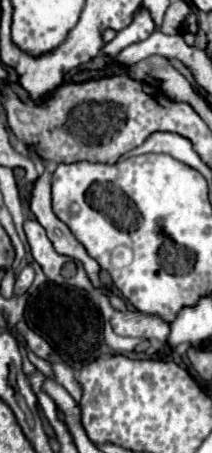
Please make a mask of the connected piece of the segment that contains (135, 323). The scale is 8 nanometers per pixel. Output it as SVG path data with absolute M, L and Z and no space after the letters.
M100 295L100 311L102 315L112 323L114 331L118 335L130 335L130 337L142 337L142 339L158 339L166 341L170 333L170 325L166 321L160 321L160 317L144 315L138 311L128 311L128 313L116 313L112 305L108 305L108 299Z

